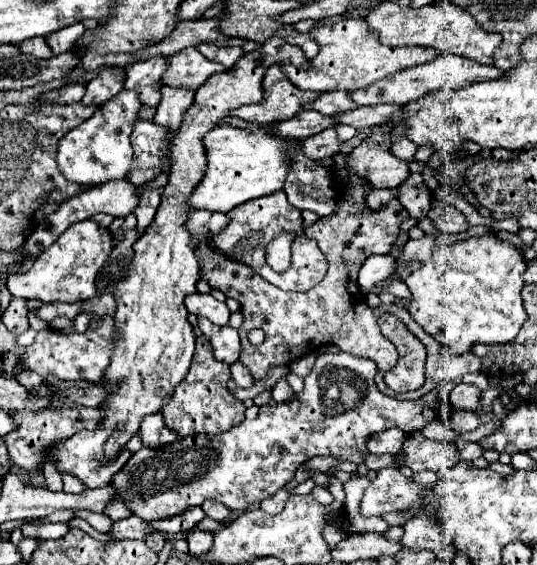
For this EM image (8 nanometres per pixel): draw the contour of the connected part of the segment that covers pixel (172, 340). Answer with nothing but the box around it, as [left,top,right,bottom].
[101,37,307,463]

